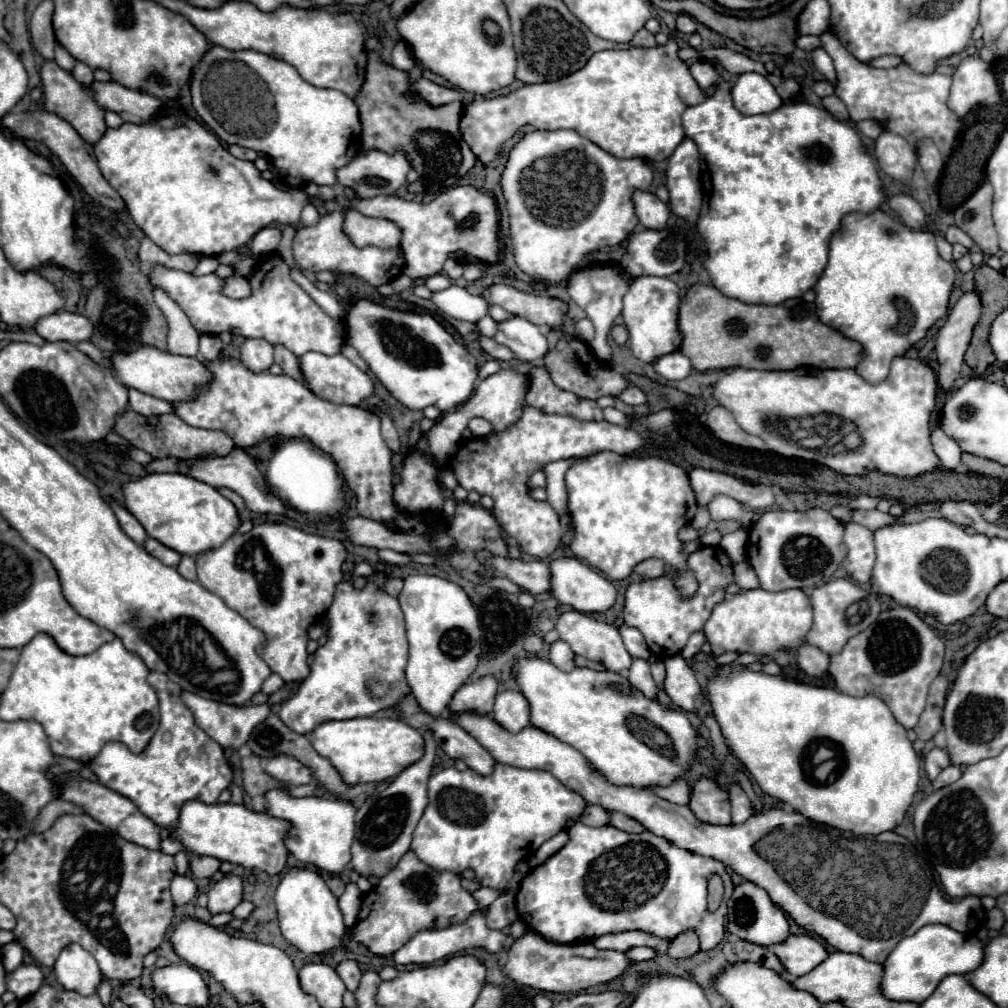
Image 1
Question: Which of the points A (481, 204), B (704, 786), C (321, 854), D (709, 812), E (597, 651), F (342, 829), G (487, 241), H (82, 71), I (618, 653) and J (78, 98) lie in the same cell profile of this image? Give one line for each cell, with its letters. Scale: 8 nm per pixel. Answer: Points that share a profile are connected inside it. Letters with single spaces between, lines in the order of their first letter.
A G
B D
C F
E I
H
J

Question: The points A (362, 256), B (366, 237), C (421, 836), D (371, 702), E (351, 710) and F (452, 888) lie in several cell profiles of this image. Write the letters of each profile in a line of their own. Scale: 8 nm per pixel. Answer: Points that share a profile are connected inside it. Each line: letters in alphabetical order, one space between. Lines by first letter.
A
B
C
D E
F

